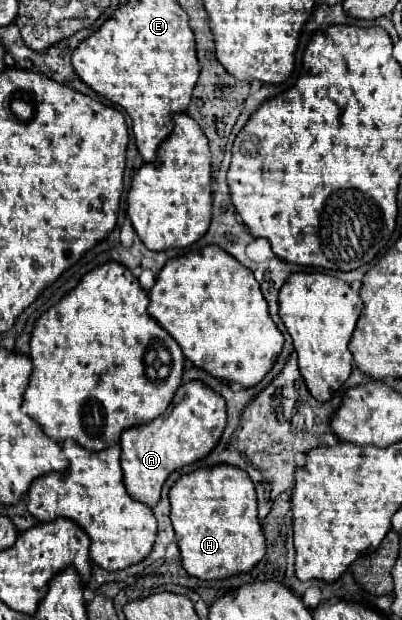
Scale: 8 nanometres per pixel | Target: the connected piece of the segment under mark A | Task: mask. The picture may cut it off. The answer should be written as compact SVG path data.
M190 380L180 384L174 394L172 404L166 412L144 426L126 428L120 436L122 446L122 472L128 494L148 506L156 506L160 498L160 488L168 474L184 464L192 464L204 458L218 442L226 426L226 404L224 398L202 384L200 380Z

